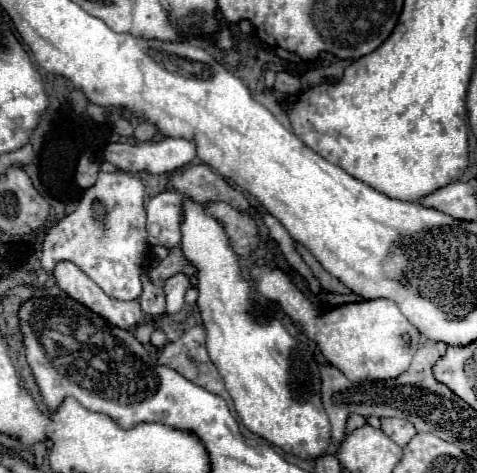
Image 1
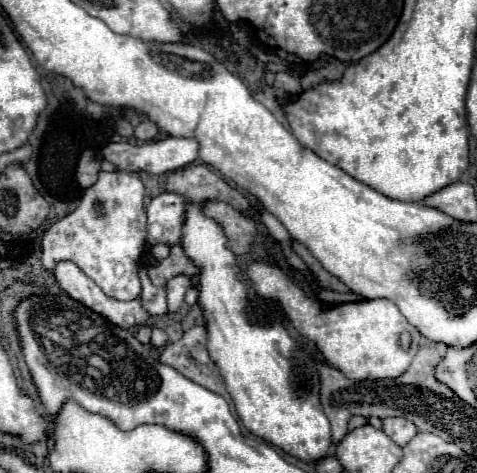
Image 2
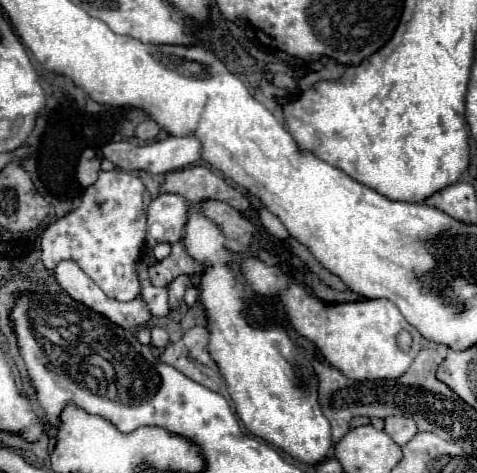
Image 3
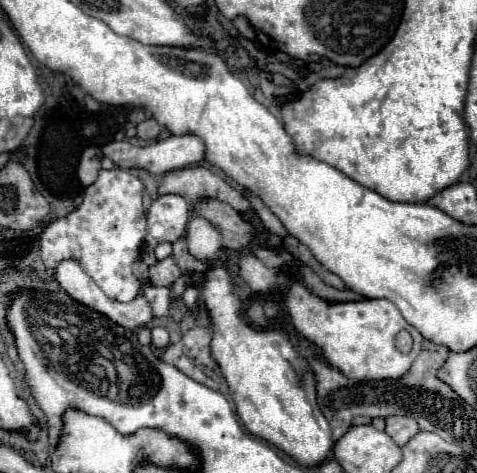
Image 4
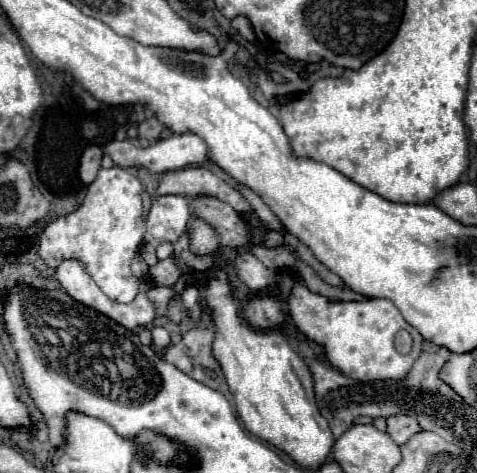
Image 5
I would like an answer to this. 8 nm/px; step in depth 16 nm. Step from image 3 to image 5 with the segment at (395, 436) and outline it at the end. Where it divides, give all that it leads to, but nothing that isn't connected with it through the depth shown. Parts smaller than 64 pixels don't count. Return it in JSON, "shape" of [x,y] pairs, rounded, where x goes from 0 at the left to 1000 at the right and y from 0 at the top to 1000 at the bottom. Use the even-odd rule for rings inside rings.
{"shape":[[[818,879],[809,884],[809,896],[813,896],[809,913],[834,943],[851,939],[872,913],[881,913],[881,901],[864,879]]]}

